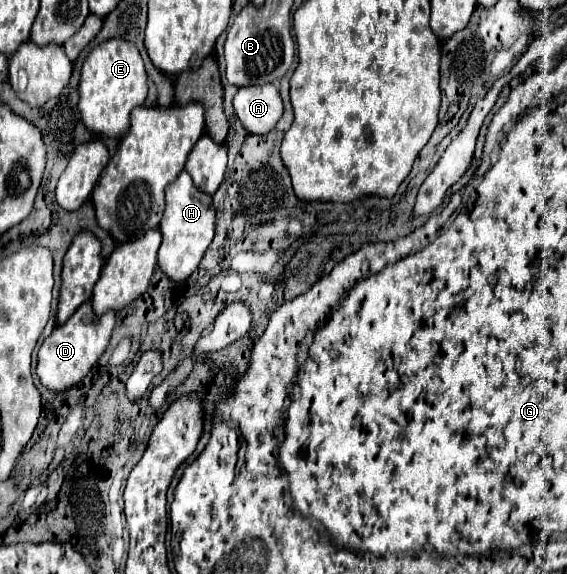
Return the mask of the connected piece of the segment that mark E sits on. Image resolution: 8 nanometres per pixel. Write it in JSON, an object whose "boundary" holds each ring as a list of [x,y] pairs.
{"boundary":[[[111,39],[95,47],[83,63],[79,81],[79,113],[83,125],[97,135],[123,137],[129,131],[129,113],[147,99],[147,73],[137,47],[125,39]]]}

